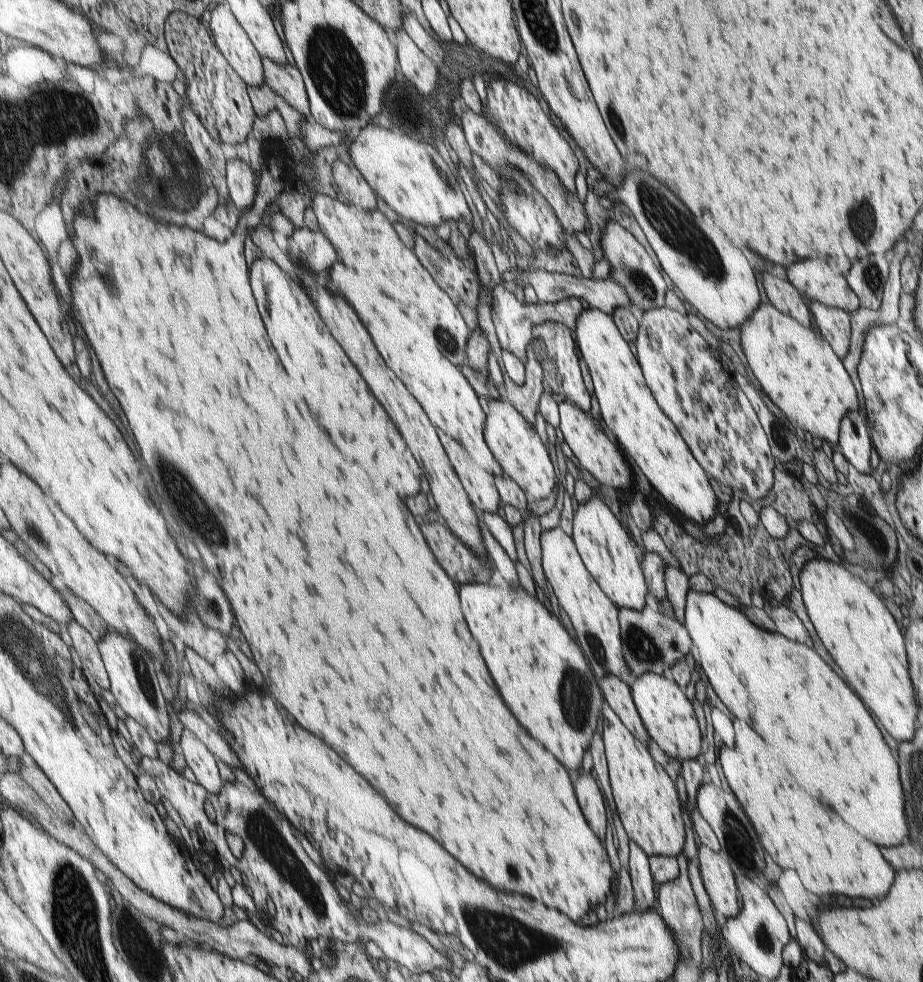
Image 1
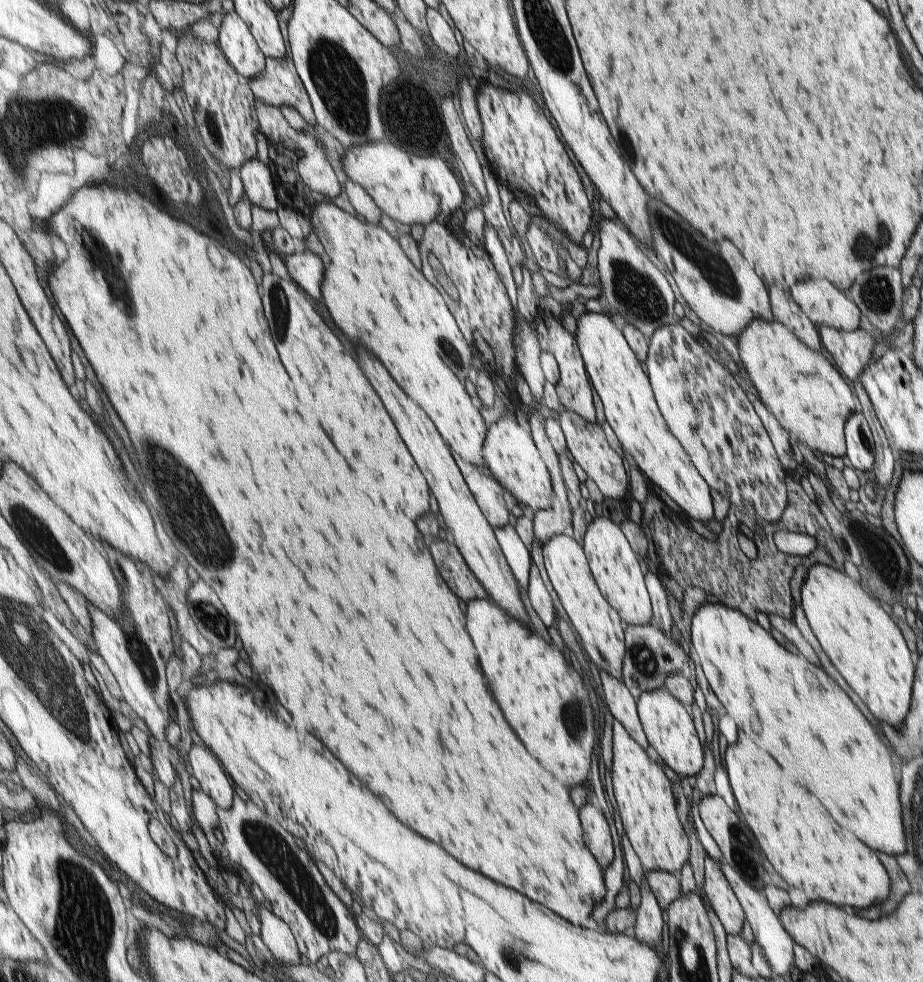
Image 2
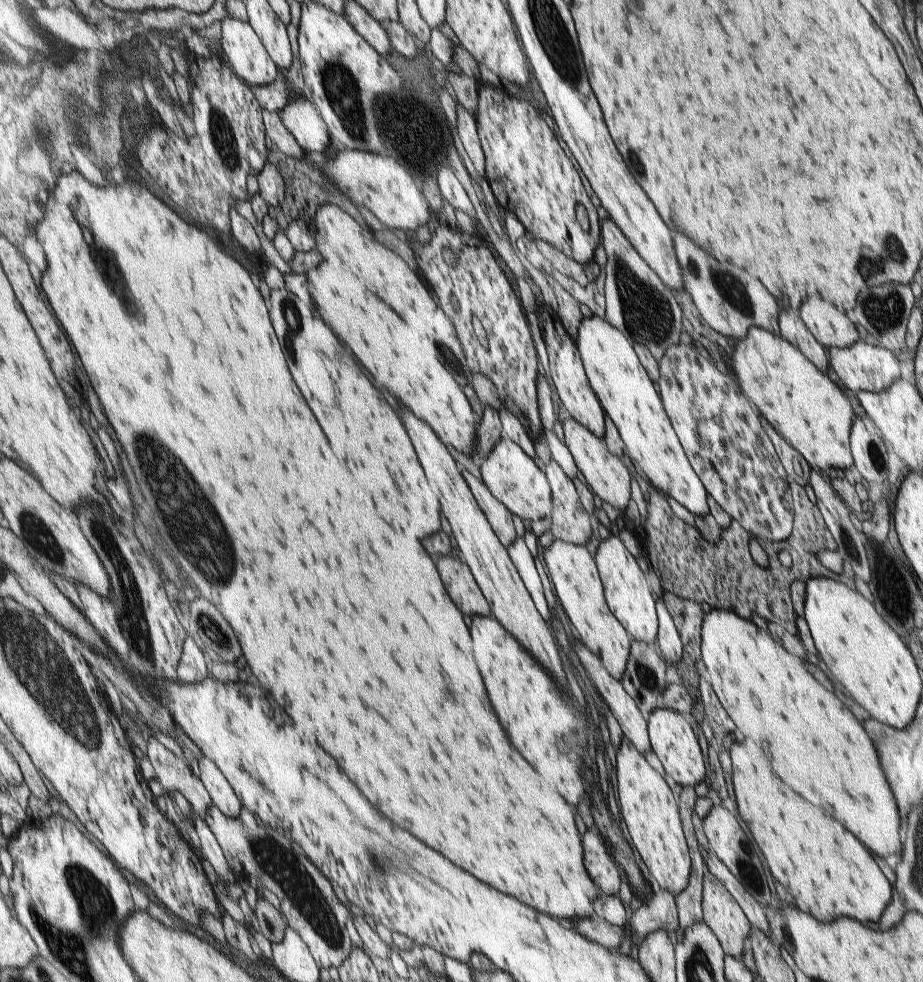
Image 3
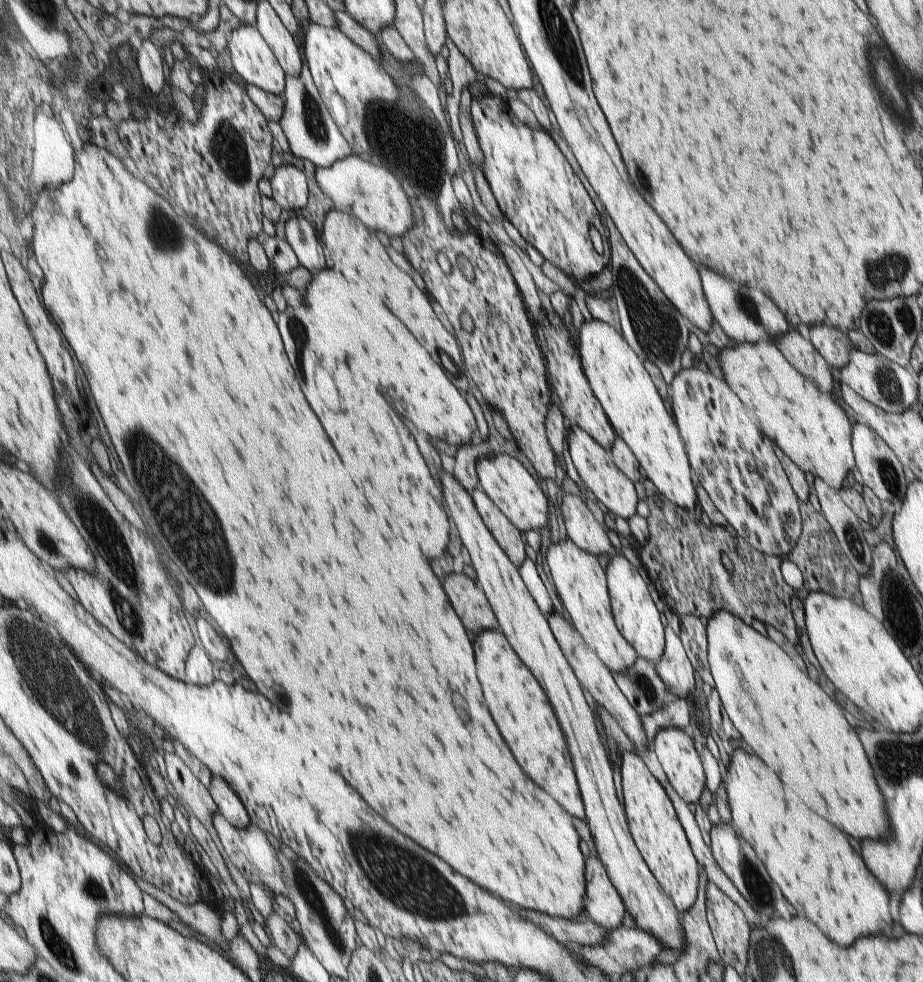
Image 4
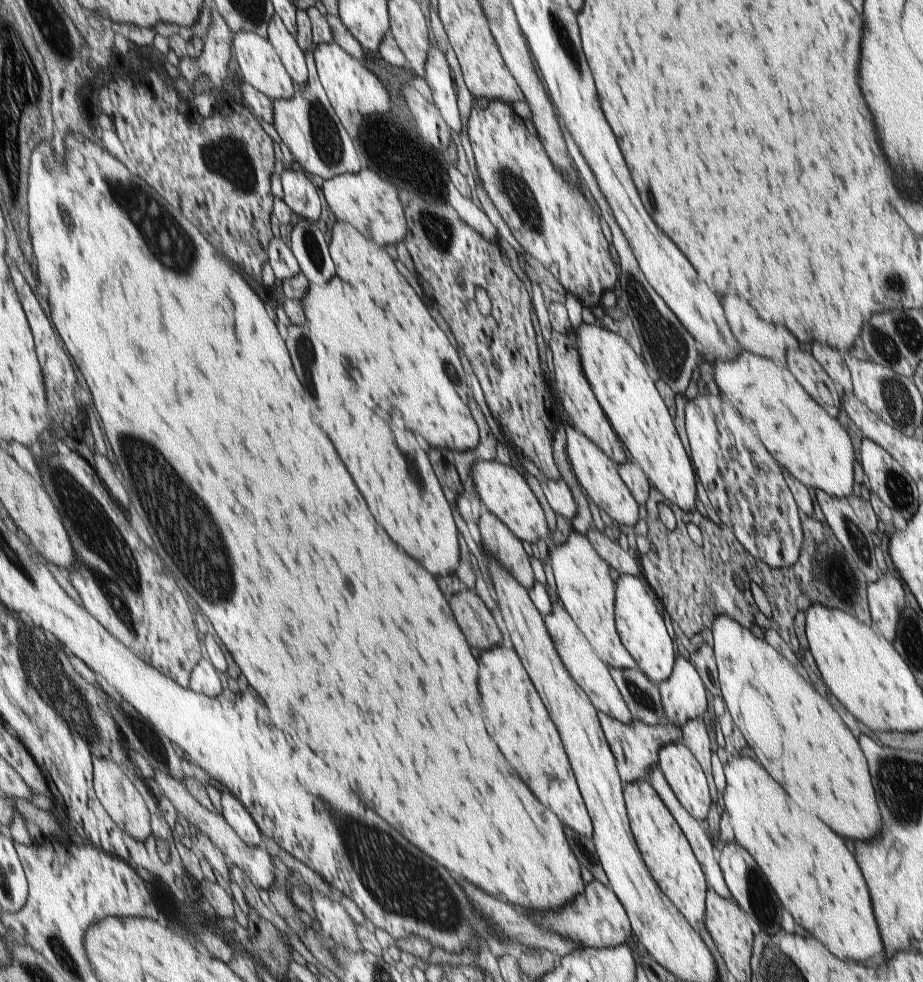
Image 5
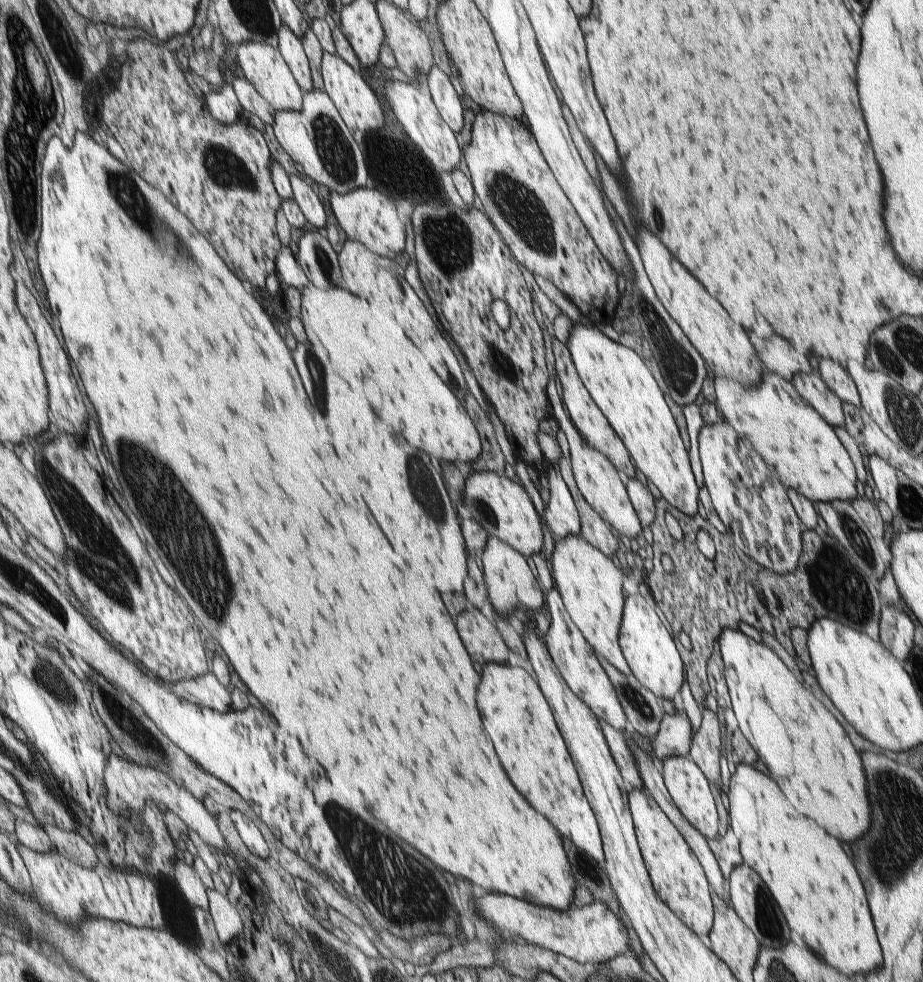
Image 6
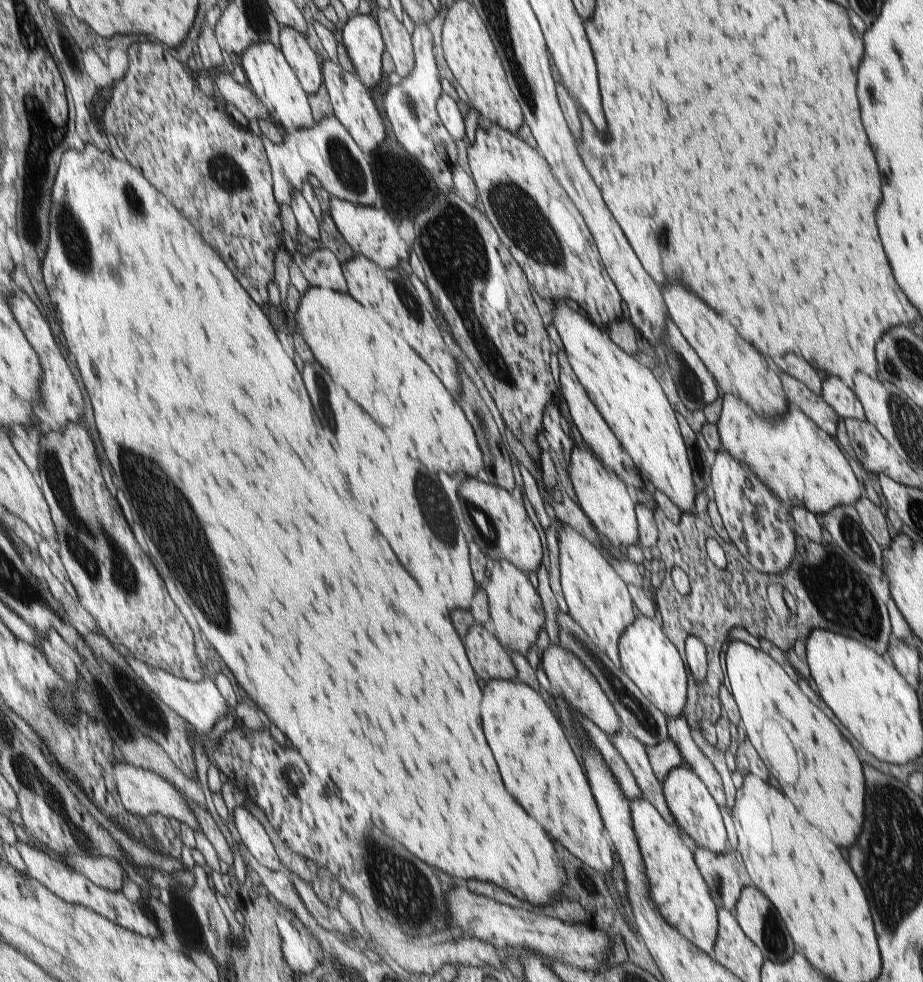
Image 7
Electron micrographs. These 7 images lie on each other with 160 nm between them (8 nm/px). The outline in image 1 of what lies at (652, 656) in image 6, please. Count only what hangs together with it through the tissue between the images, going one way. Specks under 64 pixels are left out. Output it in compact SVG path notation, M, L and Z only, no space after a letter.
M595 493L584 503L579 504L573 515L571 538L576 551L580 556L583 566L595 580L601 592L618 608L631 609L632 611L642 611L643 600L645 600L645 583L639 570L639 562L635 558L635 548L623 526L615 520L615 516L609 512L609 508L597 500Z

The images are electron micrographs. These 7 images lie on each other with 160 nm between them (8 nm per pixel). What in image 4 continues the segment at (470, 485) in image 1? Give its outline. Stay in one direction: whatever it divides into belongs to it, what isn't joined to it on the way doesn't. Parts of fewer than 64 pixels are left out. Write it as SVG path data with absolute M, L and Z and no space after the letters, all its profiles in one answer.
M477 487L475 491L471 492L470 496L483 524L488 528L511 564L518 569L526 559L525 554L523 554L521 534L517 532L509 518L497 508L481 488Z

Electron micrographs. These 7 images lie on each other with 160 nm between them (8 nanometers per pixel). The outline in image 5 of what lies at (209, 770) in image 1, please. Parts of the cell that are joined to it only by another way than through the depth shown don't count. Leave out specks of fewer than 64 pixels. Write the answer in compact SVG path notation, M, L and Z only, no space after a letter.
M232 793L222 794L222 806L225 819L234 828L234 831L250 846L263 846L263 836L260 826L245 805Z

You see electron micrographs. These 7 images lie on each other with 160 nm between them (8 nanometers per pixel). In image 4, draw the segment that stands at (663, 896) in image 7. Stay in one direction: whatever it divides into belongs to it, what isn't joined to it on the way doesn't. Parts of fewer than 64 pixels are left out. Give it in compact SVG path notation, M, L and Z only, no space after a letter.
M624 752L620 758L620 779L624 798L625 814L628 817L631 838L663 889L673 901L679 914L692 908L696 902L697 861L691 847L685 840L682 826L679 826L673 806L663 787L651 776L639 754Z

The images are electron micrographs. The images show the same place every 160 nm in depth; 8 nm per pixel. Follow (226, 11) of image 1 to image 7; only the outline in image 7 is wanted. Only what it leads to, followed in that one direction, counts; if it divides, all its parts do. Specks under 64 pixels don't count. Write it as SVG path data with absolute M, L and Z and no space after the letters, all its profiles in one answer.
M262 41L253 44L240 58L242 69L252 90L279 122L289 132L301 128L313 128L315 118L311 110L311 96L304 90L295 68L288 62L280 46L273 42Z

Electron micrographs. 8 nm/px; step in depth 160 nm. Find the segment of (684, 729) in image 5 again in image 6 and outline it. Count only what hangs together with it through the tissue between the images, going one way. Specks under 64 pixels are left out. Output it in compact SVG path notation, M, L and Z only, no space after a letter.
M701 710L702 721L699 731L691 737L687 758L695 763L709 782L719 782L720 757L719 722L713 711Z

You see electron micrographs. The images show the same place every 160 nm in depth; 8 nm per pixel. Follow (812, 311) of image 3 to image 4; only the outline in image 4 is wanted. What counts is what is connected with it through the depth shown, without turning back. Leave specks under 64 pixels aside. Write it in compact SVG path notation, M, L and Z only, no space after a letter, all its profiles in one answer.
M815 325L808 328L809 342L823 357L829 368L841 370L847 366L852 346L846 337L835 327Z

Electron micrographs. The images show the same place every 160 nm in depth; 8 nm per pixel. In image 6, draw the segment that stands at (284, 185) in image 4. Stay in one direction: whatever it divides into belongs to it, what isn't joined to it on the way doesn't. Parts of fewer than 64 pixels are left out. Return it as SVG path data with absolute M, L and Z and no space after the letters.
M291 175L289 177L294 199L305 213L310 226L315 225L319 229L325 228L328 221L327 211L315 189L299 176Z

